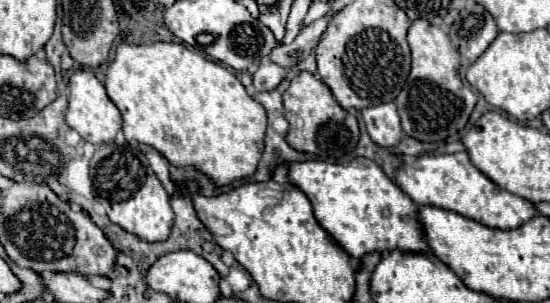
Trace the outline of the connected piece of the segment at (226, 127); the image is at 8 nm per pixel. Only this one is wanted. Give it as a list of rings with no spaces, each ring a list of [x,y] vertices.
[[[156,42],[152,46],[120,44],[116,58],[106,70],[104,82],[110,100],[118,106],[124,118],[122,132],[128,140],[138,140],[156,148],[170,164],[184,168],[192,166],[206,174],[216,188],[228,186],[234,180],[248,178],[256,172],[264,152],[266,108],[248,96],[242,82],[222,64],[216,64],[178,42]]]

